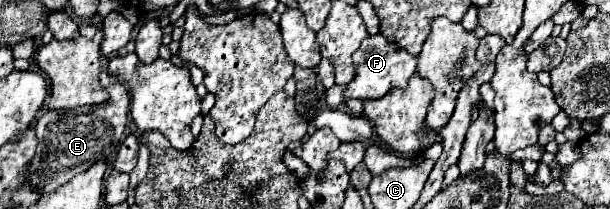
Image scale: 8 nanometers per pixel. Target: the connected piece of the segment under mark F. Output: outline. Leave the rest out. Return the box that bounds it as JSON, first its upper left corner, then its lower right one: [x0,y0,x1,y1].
[344,34,416,100]

